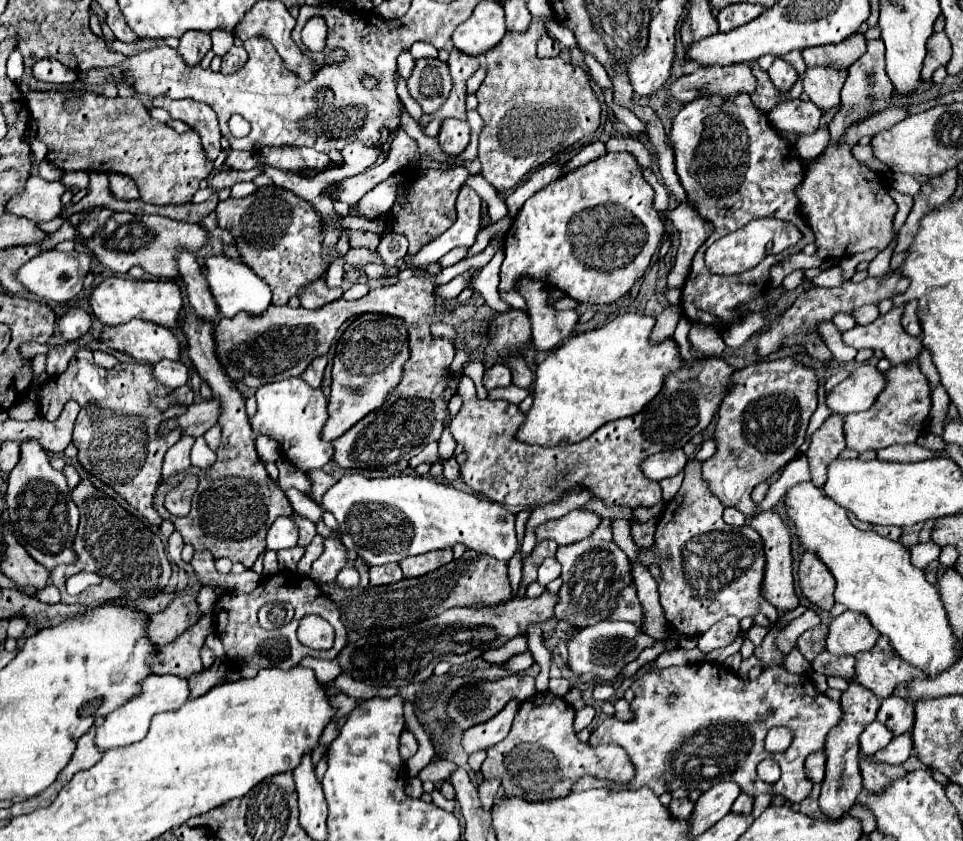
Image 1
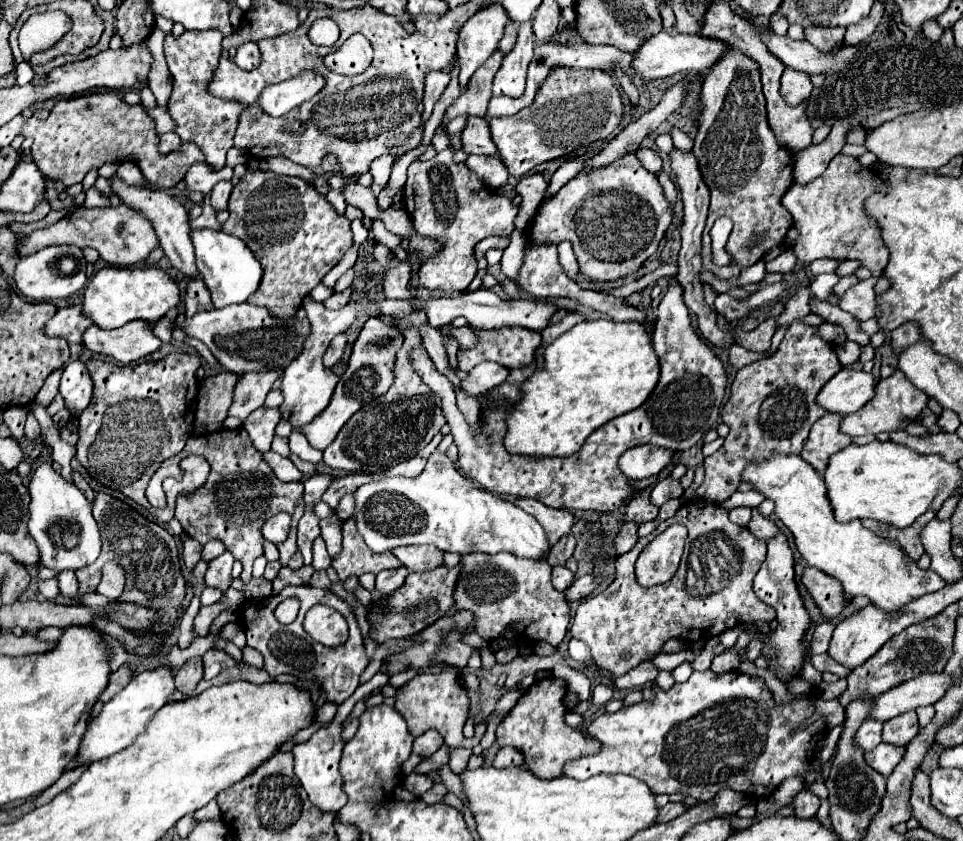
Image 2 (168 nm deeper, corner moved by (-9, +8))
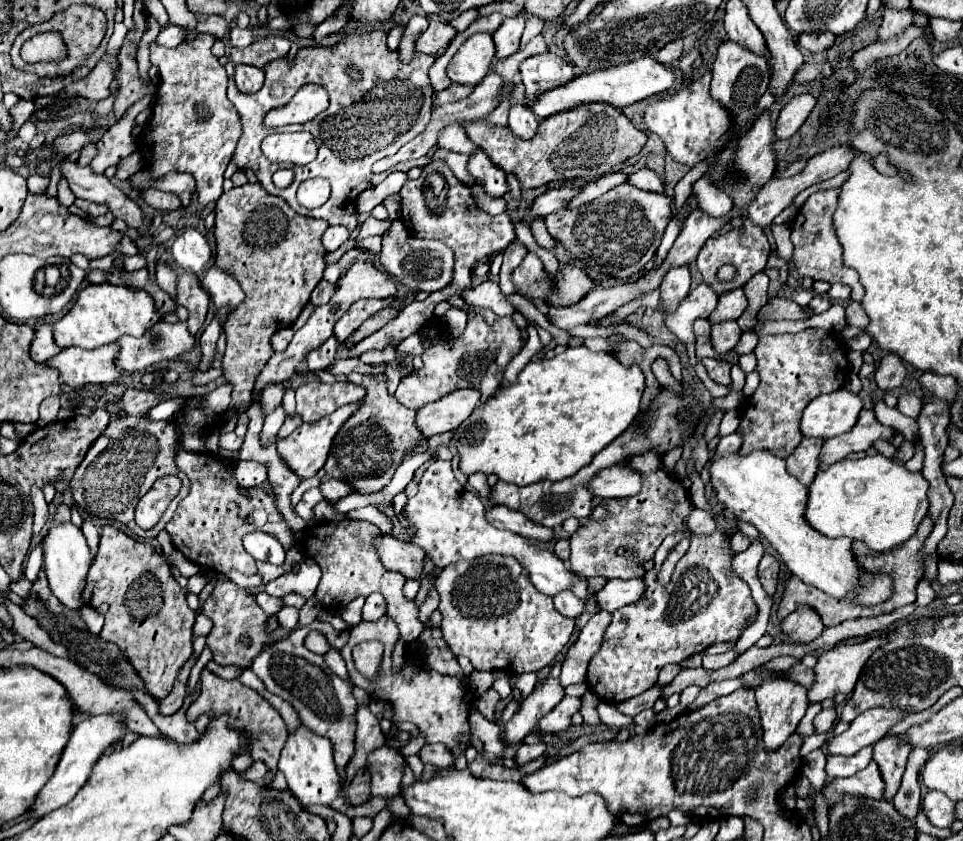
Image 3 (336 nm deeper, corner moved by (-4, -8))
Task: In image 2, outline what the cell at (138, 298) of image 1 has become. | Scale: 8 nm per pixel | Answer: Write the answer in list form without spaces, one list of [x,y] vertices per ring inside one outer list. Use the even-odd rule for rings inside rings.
[[[105,266],[95,272],[83,294],[83,314],[103,330],[119,328],[131,320],[155,322],[179,304],[179,286],[161,268],[119,268]]]

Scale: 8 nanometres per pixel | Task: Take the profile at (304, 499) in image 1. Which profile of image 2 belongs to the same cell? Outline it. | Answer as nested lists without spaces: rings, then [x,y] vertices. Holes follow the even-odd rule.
[[[265,452],[265,454],[263,454],[263,458],[267,458],[267,464],[273,468],[275,476],[277,476],[279,480],[283,480],[283,482],[301,480],[301,476],[303,476],[303,474],[295,468],[295,464],[293,464],[289,458],[279,456],[279,454],[275,454],[275,452]]]

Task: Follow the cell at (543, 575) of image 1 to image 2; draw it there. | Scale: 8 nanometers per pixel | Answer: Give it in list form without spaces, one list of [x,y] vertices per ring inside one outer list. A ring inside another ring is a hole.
[[[553,566],[553,586],[559,592],[565,592],[571,586],[571,580],[575,578],[573,572],[569,572],[565,566]]]

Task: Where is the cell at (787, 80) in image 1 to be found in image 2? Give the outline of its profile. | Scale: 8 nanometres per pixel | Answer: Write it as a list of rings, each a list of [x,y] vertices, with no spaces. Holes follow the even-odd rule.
[[[785,68],[781,78],[781,96],[789,106],[799,106],[801,102],[809,100],[811,90],[813,90],[813,84],[809,80],[809,74]]]

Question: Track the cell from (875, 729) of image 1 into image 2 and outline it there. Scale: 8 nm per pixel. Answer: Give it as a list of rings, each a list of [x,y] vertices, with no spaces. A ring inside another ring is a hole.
[[[867,720],[859,726],[859,730],[853,736],[855,748],[861,748],[863,752],[873,750],[877,744],[881,744],[881,722],[877,720]]]

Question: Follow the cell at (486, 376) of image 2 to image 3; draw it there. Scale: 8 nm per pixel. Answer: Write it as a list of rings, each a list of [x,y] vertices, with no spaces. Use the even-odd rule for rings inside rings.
[[[464,388],[420,408],[416,424],[422,434],[430,438],[440,432],[456,430],[474,412],[476,406],[480,406],[480,392],[474,388]]]

